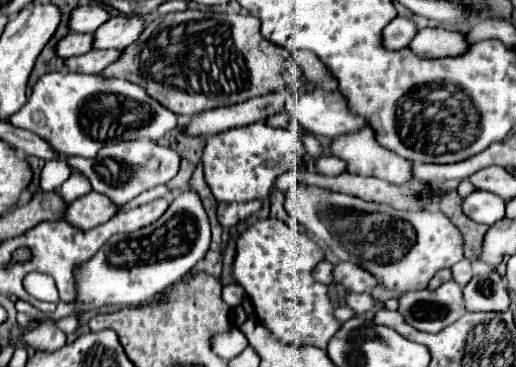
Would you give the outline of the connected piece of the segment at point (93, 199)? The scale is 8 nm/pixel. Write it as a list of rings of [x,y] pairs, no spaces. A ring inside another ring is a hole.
[[[88,192],[88,196],[80,196],[64,210],[64,220],[78,230],[90,230],[98,224],[104,224],[116,214],[116,206],[98,192]]]

